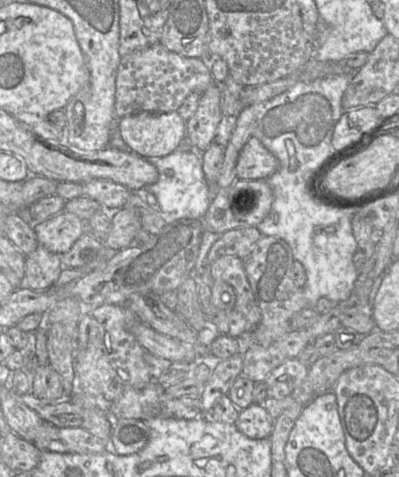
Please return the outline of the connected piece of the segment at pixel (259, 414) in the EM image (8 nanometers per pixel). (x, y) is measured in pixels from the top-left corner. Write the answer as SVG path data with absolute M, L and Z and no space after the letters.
M252 404L240 410L235 426L251 439L263 439L270 437L274 422L262 404Z

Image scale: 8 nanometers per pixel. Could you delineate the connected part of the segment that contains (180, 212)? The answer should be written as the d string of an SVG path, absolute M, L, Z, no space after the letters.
M185 135L179 148L173 153L164 157L147 159L157 168L159 178L156 183L146 185L139 192L151 192L157 197L157 207L166 224L179 219L203 219L205 217L213 199L213 192L203 172L201 154L193 149Z

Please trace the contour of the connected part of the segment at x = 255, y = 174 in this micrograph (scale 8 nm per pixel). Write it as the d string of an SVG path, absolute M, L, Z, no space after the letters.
M252 136L240 152L236 165L241 180L267 179L280 167L280 162L261 141Z

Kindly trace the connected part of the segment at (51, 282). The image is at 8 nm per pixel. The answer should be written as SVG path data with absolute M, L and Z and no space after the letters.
M39 244L26 256L24 285L33 290L45 290L55 285L64 268L62 257Z

